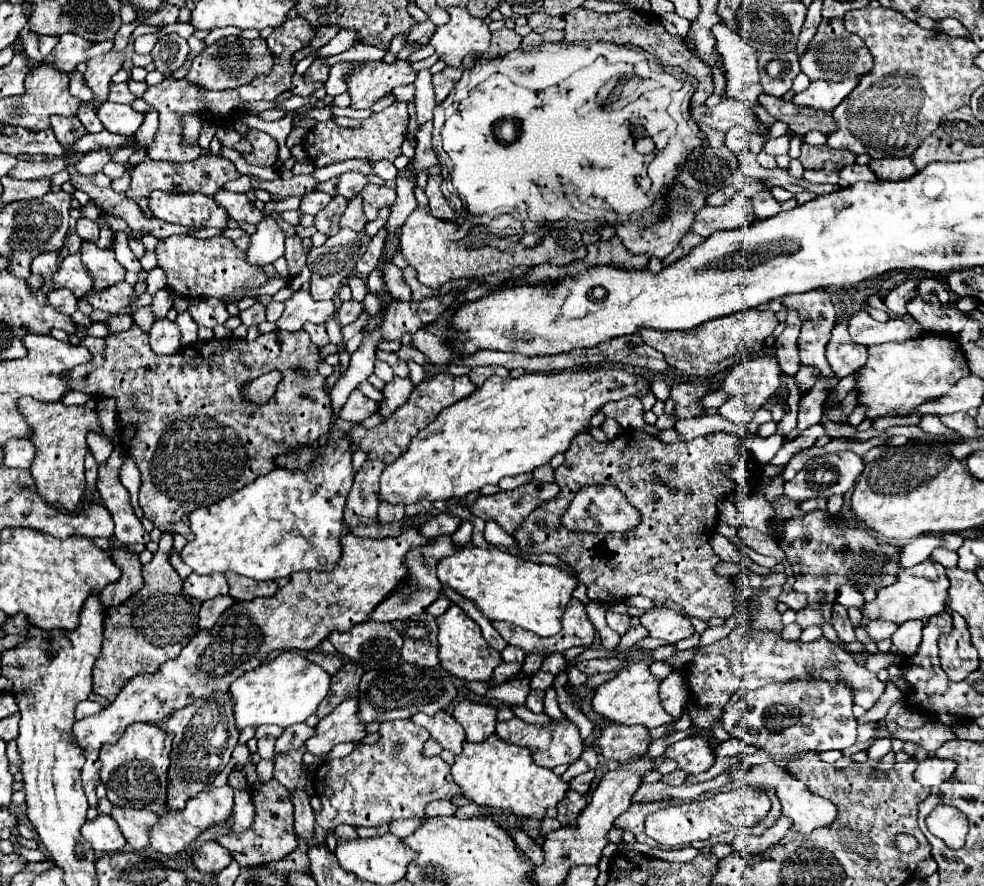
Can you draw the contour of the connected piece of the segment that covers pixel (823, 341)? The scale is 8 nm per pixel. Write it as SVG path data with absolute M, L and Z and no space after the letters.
M816 289L816 291L808 291L808 293L796 293L796 295L788 295L782 299L782 303L788 307L788 309L794 309L798 311L798 317L802 321L802 331L800 331L800 337L798 337L798 349L800 349L800 363L802 365L814 365L820 369L820 377L822 379L830 379L830 391L834 389L834 385L838 383L834 379L834 373L824 357L824 351L826 351L826 345L830 341L830 331L834 327L834 319L836 319L836 309L834 309L834 303L830 299L830 295L824 291L824 289Z

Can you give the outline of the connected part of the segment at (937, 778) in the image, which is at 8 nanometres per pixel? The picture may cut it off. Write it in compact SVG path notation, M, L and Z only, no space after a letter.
M926 757L922 761L916 761L918 767L916 767L916 781L920 781L922 785L928 785L928 787L934 787L934 785L940 785L942 781L950 779L954 769L956 769L956 763L954 761L948 761L948 759L938 759L938 757Z

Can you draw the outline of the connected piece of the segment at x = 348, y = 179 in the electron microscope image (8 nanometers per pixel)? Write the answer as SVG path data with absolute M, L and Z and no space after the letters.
M344 173L339 177L336 187L337 195L350 200L358 195L358 191L366 185L366 177L362 173Z

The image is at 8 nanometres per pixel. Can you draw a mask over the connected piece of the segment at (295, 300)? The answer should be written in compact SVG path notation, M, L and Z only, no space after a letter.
M296 291L288 301L282 317L276 321L280 331L300 331L306 321L312 323L326 323L336 311L332 301L314 301L310 291Z

